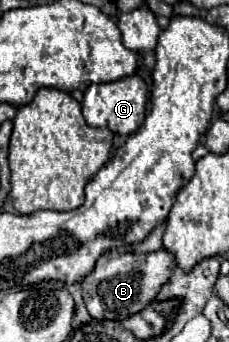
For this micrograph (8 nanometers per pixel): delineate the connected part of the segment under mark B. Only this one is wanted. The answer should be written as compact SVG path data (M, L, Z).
M165 250L151 254L119 254L107 252L97 260L95 270L81 282L85 306L95 320L125 320L131 314L141 312L155 296L159 288L169 280L173 256Z

